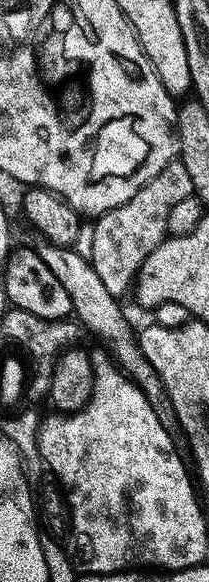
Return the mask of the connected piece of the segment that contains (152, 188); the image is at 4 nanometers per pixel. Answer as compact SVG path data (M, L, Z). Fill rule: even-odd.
M169 160L166 161L163 172L159 172L147 185L139 188L139 192L135 192L131 200L127 200L119 208L111 208L92 223L95 240L91 240L91 261L107 292L118 296L124 296L128 290L130 293L143 260L147 260L152 250L167 237L169 210L193 193L193 181L187 168L183 168L179 160Z

